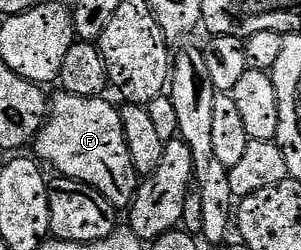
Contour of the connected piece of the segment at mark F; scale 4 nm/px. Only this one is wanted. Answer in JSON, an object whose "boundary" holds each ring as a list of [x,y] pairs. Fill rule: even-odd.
{"boundary":[[[63,92],[57,94],[48,106],[44,126],[34,139],[35,157],[41,163],[49,162],[57,175],[73,178],[102,192],[112,206],[131,207],[136,197],[138,175],[126,144],[119,109],[115,105],[112,107],[104,96],[83,98]]]}

